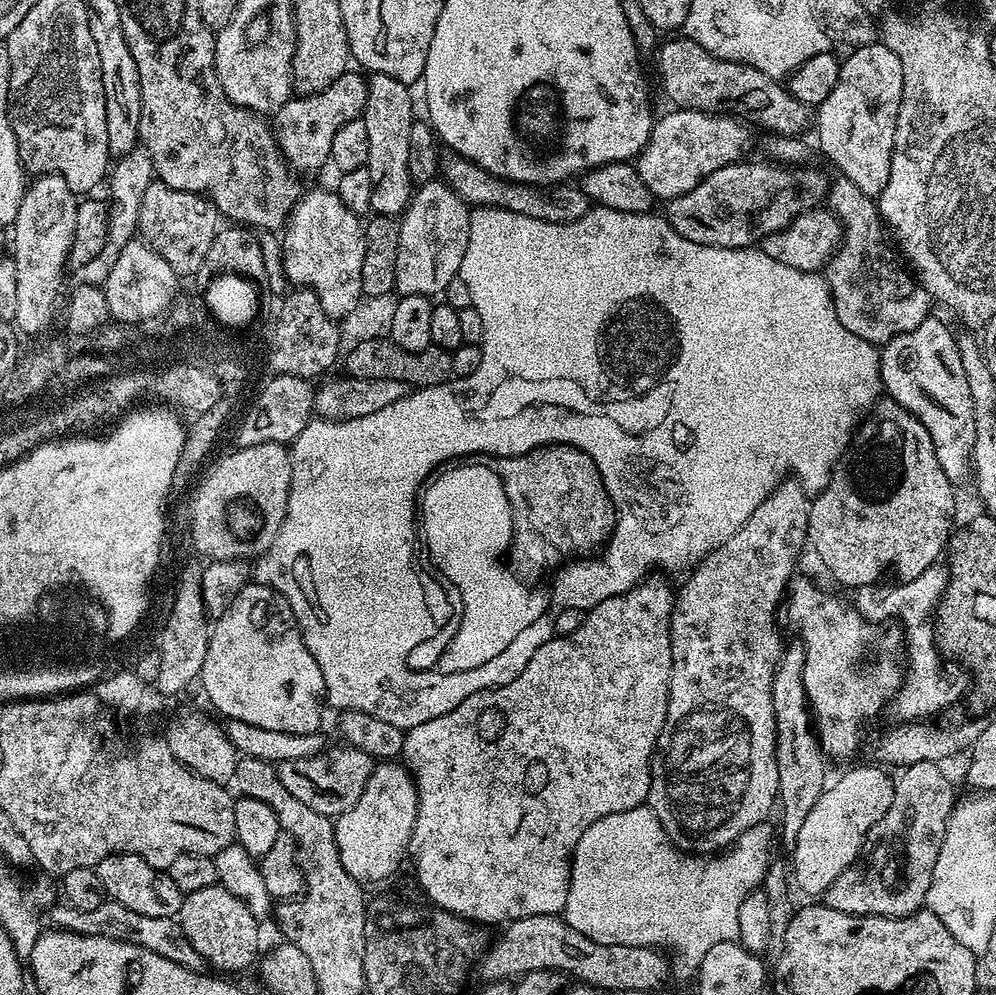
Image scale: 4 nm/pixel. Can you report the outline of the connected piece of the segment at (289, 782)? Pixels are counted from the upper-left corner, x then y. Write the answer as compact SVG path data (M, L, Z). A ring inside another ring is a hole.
M340 742L337 748L329 746L314 758L297 758L295 762L275 765L274 776L294 798L298 798L298 802L306 802L310 810L335 818L350 810L362 798L362 790L366 790L366 782L370 782L373 767L373 757L347 742Z

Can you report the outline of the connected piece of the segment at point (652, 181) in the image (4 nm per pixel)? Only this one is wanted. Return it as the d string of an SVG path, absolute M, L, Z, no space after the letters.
M676 108L657 119L652 126L648 145L634 161L642 182L650 186L657 201L667 202L694 190L698 182L710 178L714 170L737 163L748 148L752 136L745 121L727 114L699 112L693 108Z

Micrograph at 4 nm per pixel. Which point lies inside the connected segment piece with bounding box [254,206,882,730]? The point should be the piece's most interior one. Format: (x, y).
(698, 377)

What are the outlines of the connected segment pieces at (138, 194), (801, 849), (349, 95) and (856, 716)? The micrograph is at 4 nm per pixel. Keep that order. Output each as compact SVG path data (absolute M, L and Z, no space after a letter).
M138 146L119 157L111 165L110 175L106 180L106 189L112 195L108 210L108 234L106 246L102 246L102 254L97 254L86 266L75 269L74 276L80 284L94 284L102 286L106 278L110 278L110 270L114 270L114 262L118 262L126 242L130 242L137 235L140 223L138 222L138 210L142 210L142 198L146 195L146 186L150 186L156 176L156 170L152 165L152 156L147 150Z
M869 765L844 773L833 785L825 787L798 832L791 853L792 880L795 887L797 884L804 893L812 896L810 898L824 895L829 886L859 859L869 830L890 808L895 781L883 767Z
M355 71L342 73L329 88L315 92L313 96L297 95L275 113L276 143L280 145L280 153L297 173L316 172L323 164L327 165L332 158L330 146L334 142L334 134L338 134L346 122L363 117L364 108L368 105L368 81Z
M806 578L803 584L793 579L786 596L786 612L792 628L797 632L799 643L804 645L804 689L808 695L808 707L812 713L816 736L825 757L848 760L860 748L860 727L867 716L872 716L880 707L885 707L886 696L880 693L872 676L859 676L852 667L860 660L860 647L865 647L866 638L860 635L863 630L860 620L854 615L854 607L846 606L836 596L827 596L818 585Z

